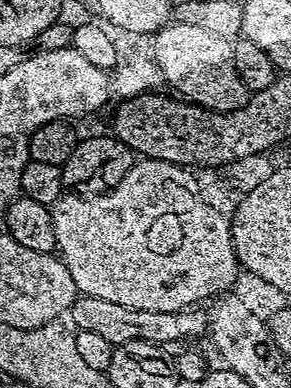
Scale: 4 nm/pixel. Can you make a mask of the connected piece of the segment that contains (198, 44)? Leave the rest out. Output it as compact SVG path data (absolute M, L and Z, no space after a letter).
M168 22L154 36L155 61L162 82L186 102L204 107L206 111L235 111L243 107L249 98L247 86L237 77L237 65L233 65L233 43L225 37L202 30L200 26Z

